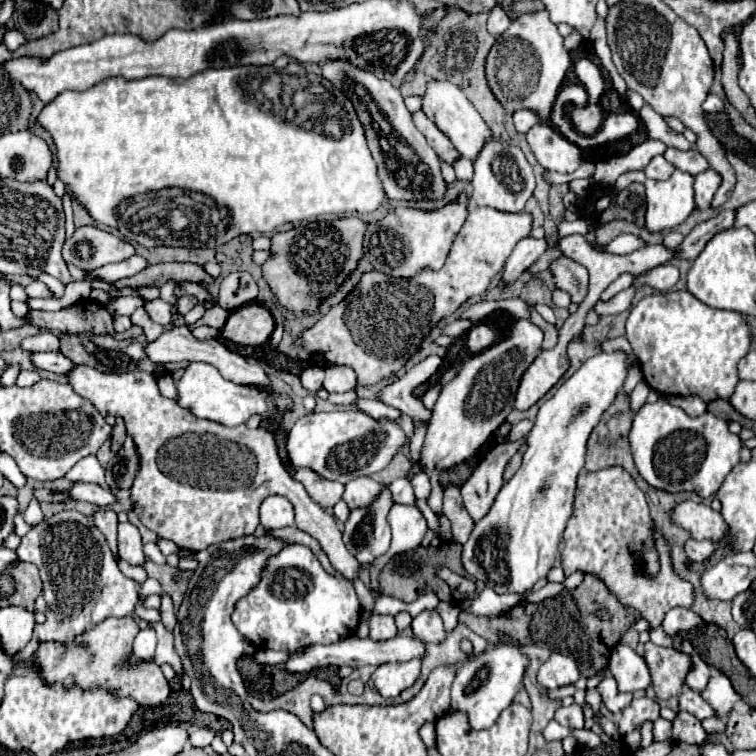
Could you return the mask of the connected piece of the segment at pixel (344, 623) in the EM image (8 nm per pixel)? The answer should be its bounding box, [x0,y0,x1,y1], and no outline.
[233,542,361,652]

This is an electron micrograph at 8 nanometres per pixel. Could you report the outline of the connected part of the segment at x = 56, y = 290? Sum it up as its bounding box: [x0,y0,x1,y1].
[39,274,65,298]

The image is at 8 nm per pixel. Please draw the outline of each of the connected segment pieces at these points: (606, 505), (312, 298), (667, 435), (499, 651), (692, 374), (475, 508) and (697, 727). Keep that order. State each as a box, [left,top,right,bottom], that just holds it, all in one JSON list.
[[561,466,693,628],[263,218,367,312],[629,398,741,498],[449,634,529,730],[627,290,751,402],[461,440,525,522],[673,712,707,746]]

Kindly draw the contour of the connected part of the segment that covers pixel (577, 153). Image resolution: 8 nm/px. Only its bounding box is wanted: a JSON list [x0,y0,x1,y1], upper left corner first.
[527,124,583,172]

